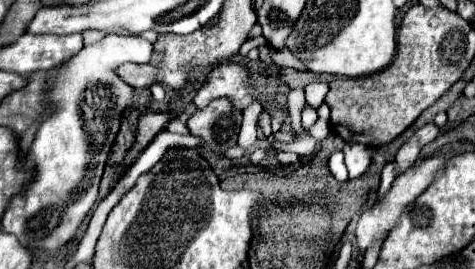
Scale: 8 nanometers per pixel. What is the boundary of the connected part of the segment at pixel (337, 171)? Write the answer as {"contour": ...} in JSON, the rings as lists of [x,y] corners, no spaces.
{"contour":[[[333,152],[329,156],[329,162],[327,162],[331,174],[339,180],[339,182],[347,182],[349,176],[347,176],[347,168],[345,168],[345,162],[343,162],[343,152]]]}

